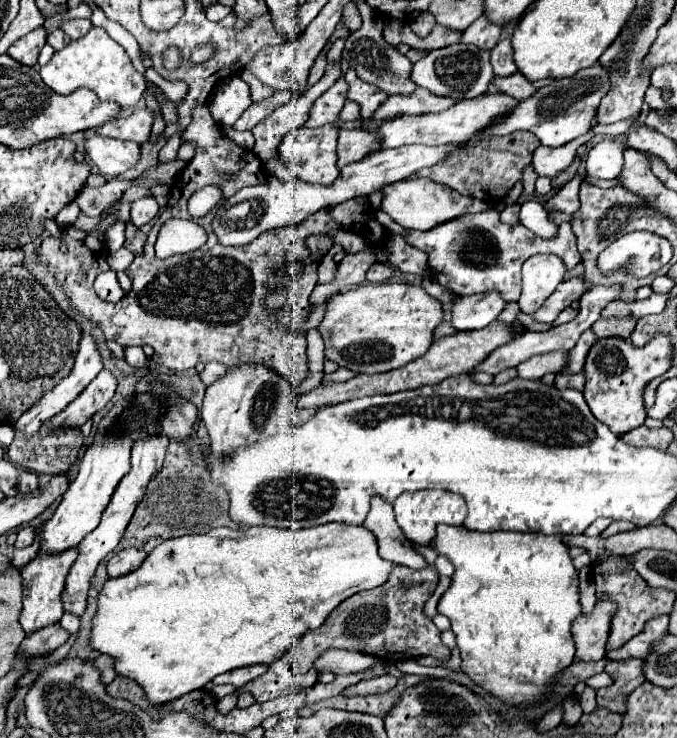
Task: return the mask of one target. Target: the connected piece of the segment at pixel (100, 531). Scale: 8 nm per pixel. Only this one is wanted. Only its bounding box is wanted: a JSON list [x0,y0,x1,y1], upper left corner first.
[63,433,171,615]

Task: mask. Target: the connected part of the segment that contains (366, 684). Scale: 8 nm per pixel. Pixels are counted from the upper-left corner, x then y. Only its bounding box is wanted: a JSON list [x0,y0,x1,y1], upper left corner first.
[343,675,397,697]

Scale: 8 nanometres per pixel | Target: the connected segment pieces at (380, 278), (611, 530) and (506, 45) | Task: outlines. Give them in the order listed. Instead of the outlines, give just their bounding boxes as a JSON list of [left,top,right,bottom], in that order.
[[367,263,393,283],[600,520,636,538],[491,39,517,75]]

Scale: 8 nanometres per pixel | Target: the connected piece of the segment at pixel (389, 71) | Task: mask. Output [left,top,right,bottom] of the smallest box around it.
[343,17,415,97]

